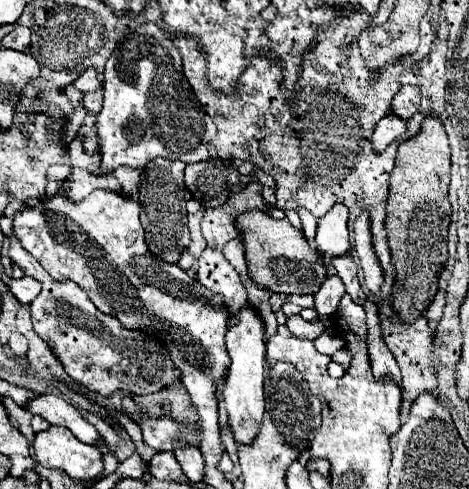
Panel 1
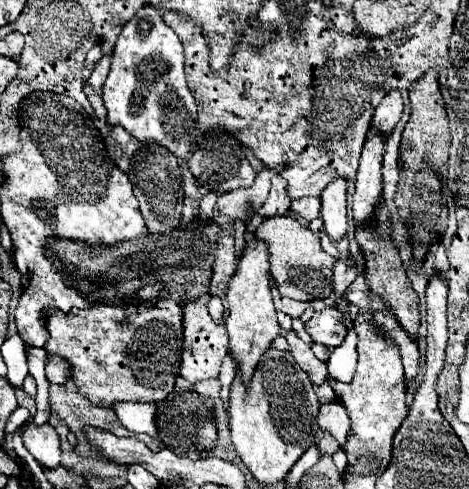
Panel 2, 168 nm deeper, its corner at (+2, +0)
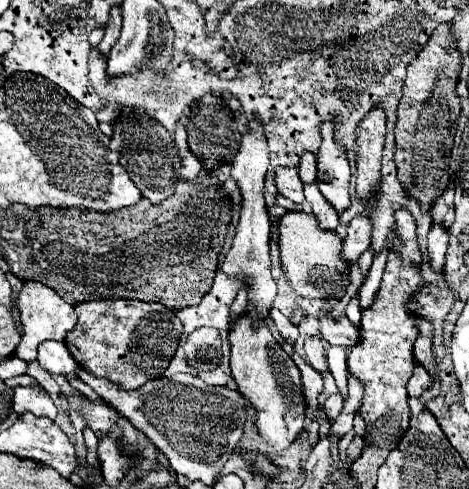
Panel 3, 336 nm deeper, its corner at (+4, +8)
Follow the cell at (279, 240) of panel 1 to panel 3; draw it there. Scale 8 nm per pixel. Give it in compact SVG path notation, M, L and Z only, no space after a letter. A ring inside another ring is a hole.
M287 212L279 220L279 248L283 270L293 290L303 298L343 298L349 278L349 264L341 258L341 238L337 232L323 232L319 220L305 212Z

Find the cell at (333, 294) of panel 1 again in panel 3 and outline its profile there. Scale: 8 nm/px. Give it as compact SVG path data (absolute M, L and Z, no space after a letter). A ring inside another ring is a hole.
M357 216L347 226L347 236L343 238L343 260L357 260L371 244L373 224L365 216Z

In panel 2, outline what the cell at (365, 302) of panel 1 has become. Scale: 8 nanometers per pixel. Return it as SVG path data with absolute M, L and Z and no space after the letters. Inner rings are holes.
M321 228L321 232L319 232L319 238L321 238L321 248L323 248L329 256L333 256L333 258L337 258L337 260L345 260L345 258L349 256L349 240L347 240L347 238L339 240L339 242L331 242L331 240L327 238L327 234L325 234L323 228Z

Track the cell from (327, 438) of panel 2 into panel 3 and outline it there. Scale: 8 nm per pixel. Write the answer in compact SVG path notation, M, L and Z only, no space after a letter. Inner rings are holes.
M341 392L331 394L331 396L323 402L323 410L327 412L327 418L329 418L329 420L335 420L335 418L339 416L341 406L343 406L343 396L341 396Z

